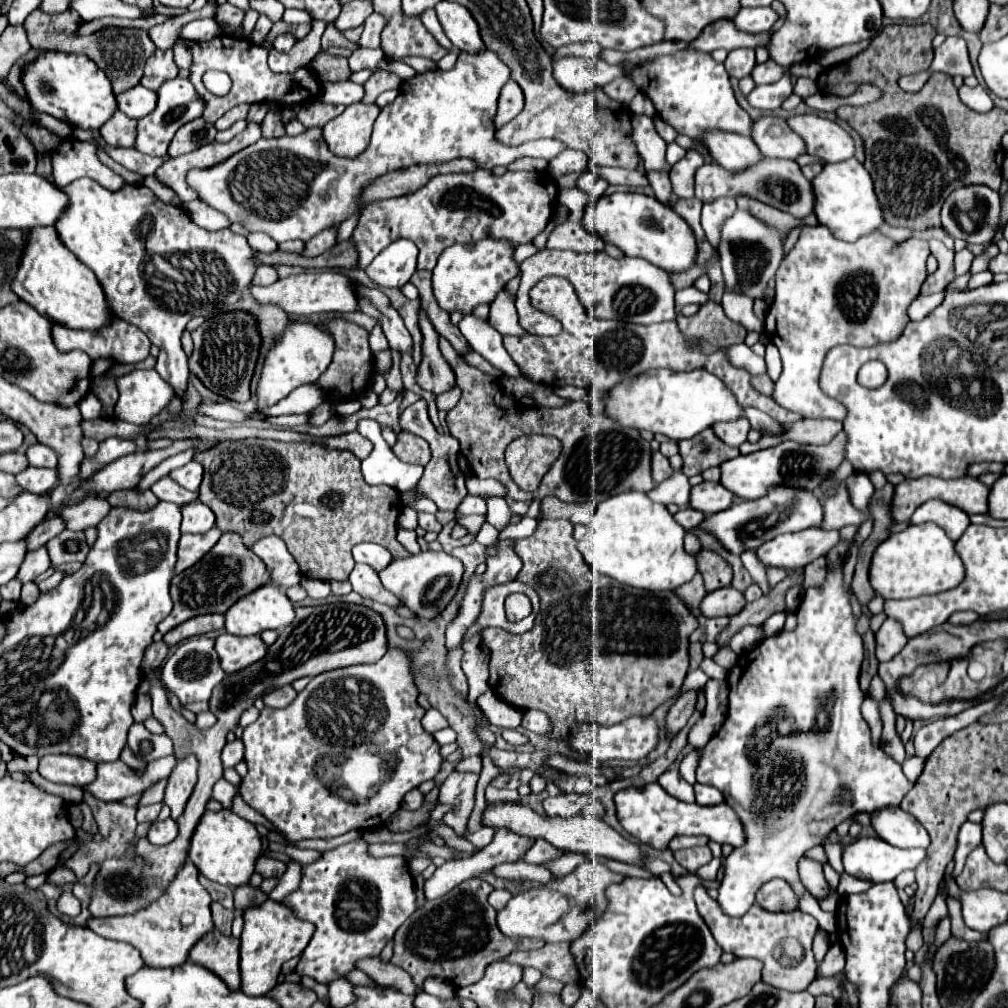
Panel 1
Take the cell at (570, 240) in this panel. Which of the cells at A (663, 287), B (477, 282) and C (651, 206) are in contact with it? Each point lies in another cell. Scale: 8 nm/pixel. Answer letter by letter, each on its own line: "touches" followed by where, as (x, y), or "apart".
A: touches (575, 251)
B: apart
C: touches (590, 231)

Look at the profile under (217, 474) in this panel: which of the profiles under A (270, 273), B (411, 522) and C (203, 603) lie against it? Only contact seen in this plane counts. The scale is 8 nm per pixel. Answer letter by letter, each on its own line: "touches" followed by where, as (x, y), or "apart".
A: apart
B: touches (398, 516)
C: touches (239, 536)

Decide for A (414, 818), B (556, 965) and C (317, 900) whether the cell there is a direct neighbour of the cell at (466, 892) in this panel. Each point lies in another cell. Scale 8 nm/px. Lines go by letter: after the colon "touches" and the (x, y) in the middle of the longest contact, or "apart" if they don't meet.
A: apart
B: touches (523, 950)
C: touches (404, 922)

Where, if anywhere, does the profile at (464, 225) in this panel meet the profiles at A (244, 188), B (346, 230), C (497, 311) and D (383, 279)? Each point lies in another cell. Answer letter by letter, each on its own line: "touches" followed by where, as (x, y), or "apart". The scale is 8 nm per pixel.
A: touches (484, 168)
B: touches (356, 225)
C: apart
D: touches (395, 241)

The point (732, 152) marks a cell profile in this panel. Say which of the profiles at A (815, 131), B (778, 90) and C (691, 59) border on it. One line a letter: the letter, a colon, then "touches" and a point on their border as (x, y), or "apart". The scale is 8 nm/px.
A: apart
B: apart
C: touches (723, 130)

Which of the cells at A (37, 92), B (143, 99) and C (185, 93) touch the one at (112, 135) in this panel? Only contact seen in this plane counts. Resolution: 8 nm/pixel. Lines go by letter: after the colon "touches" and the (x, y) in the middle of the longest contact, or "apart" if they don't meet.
A: touches (106, 120)
B: touches (126, 114)
C: touches (135, 133)

